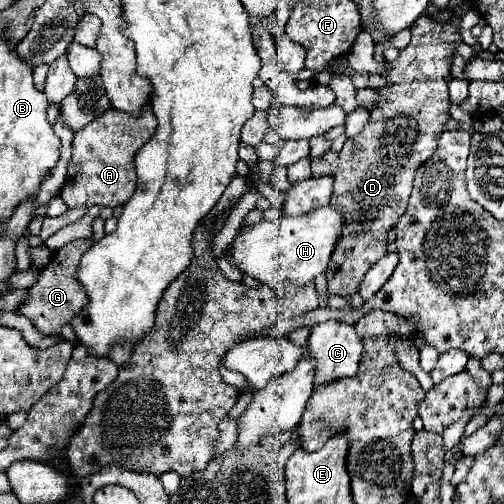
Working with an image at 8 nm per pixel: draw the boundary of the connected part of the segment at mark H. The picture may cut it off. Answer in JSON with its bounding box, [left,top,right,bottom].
[227,204,343,288]

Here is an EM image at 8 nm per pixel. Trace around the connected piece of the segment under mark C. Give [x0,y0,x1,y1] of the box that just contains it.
[305,320,363,384]

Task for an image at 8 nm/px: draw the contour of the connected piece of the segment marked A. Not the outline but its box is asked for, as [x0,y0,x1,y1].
[61,106,155,208]

